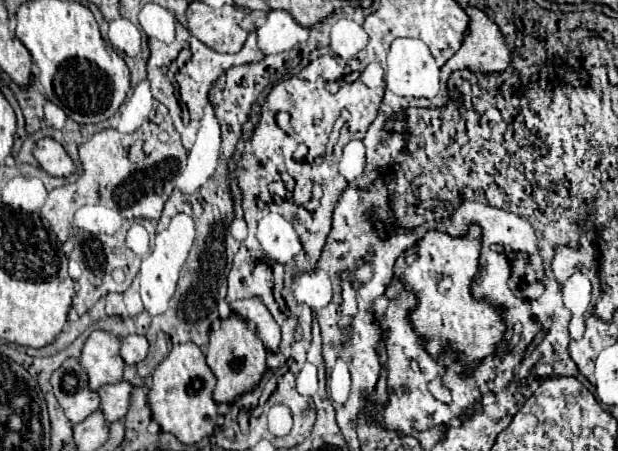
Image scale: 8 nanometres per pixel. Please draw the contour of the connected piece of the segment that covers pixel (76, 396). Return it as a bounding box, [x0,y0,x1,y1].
[51,360,99,424]

